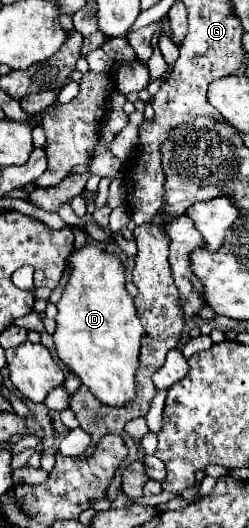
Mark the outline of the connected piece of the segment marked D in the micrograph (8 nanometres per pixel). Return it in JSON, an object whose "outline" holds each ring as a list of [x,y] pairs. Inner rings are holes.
{"outline":[[[86,245],[80,251],[74,251],[68,257],[72,265],[70,279],[64,287],[62,299],[58,301],[58,317],[56,317],[56,333],[54,345],[58,359],[90,389],[90,393],[108,407],[126,407],[136,399],[136,373],[140,369],[140,339],[142,325],[136,315],[134,303],[124,287],[124,265],[116,255],[100,251],[96,245]]]}

